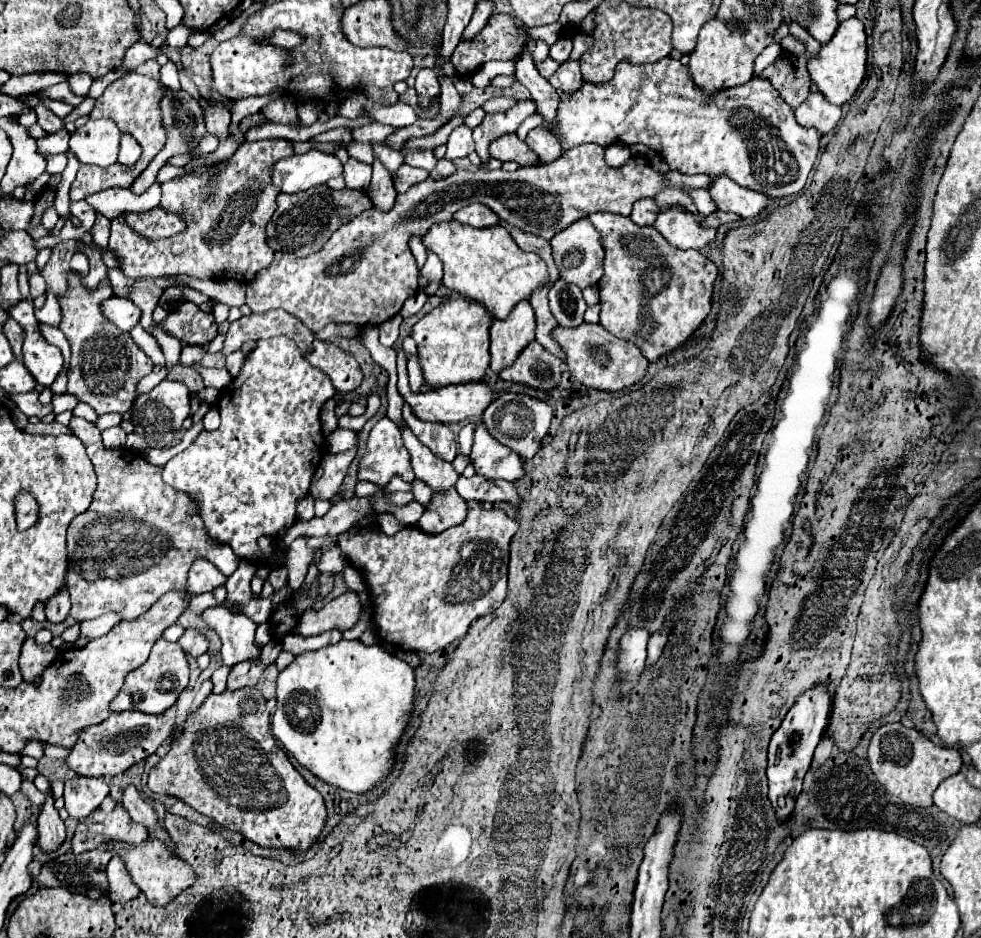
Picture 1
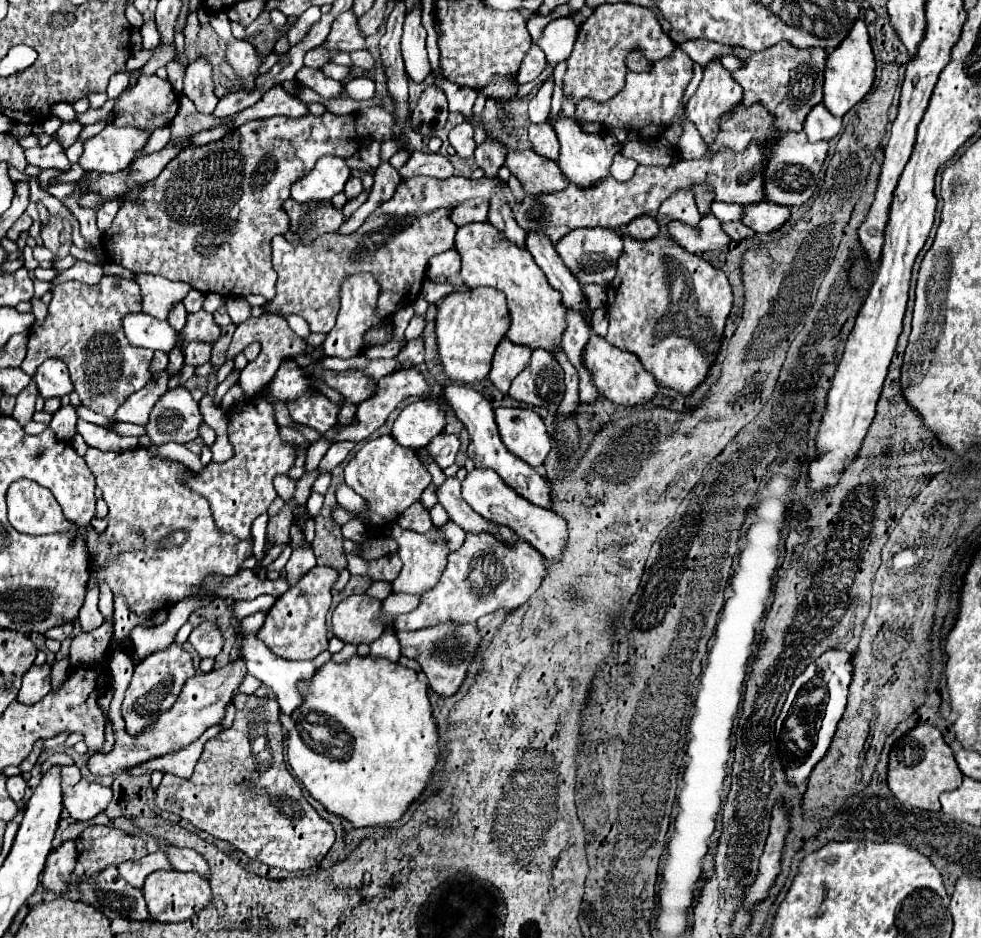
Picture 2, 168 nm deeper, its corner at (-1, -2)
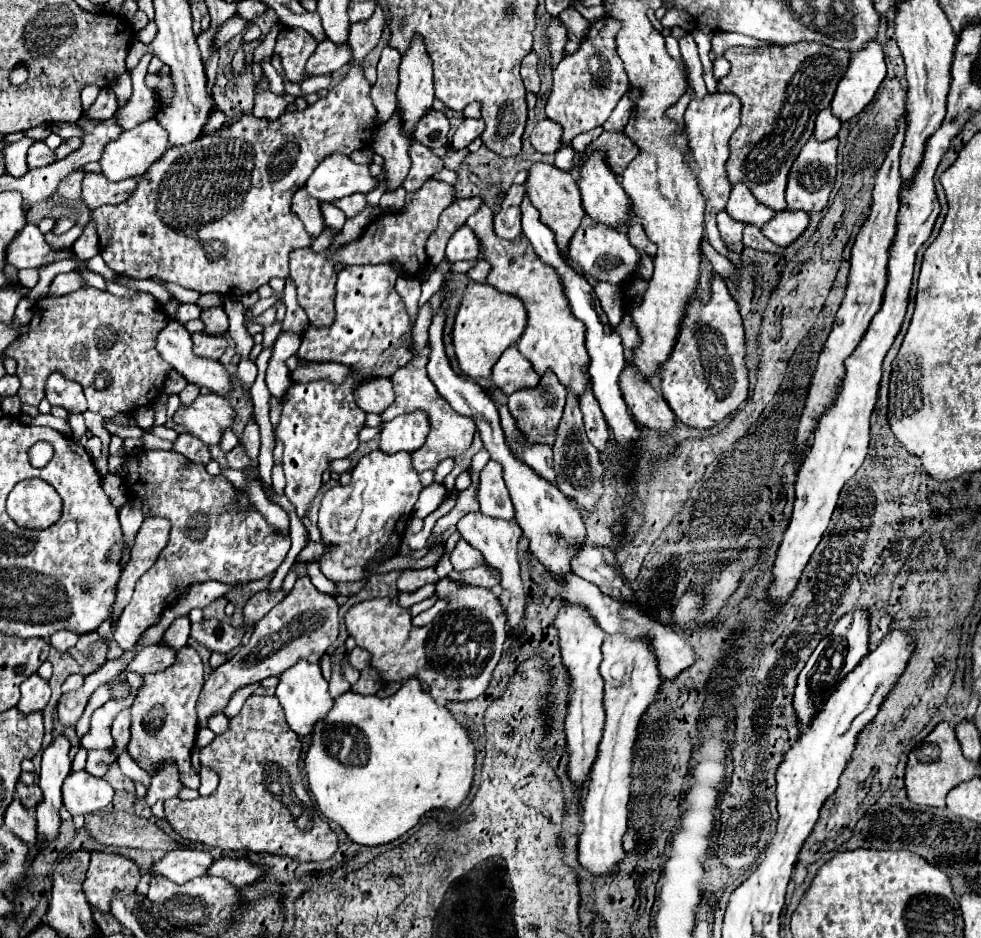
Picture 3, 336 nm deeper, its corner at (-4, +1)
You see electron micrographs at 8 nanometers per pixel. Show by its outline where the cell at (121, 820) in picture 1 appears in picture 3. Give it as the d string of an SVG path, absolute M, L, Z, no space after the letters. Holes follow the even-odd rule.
M92 850L90 854L92 860L82 890L90 904L108 912L114 890L136 890L136 884L140 880L140 866L134 860L116 852Z

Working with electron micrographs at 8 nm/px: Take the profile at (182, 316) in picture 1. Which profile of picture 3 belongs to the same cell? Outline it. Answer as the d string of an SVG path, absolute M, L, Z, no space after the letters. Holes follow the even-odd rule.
M204 308L200 314L200 320L204 322L204 332L212 336L220 336L228 332L228 316L222 308Z

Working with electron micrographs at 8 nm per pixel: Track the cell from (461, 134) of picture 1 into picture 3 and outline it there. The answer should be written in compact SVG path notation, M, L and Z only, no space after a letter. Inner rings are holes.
M464 118L462 124L456 128L454 136L452 136L452 146L456 150L466 148L474 138L478 138L484 130L484 120L472 120L472 118Z

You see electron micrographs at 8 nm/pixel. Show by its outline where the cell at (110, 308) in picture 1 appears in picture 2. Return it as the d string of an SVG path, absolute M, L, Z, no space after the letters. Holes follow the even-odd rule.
M145 313L127 315L123 319L123 329L133 347L145 347L169 355L179 345L179 335L167 321L153 319Z

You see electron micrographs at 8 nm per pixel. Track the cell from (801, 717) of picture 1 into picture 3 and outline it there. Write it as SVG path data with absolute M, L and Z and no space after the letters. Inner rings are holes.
M850 612L848 616L844 616L842 620L836 622L836 630L832 630L830 636L820 640L820 644L808 658L806 666L798 674L792 706L794 706L794 714L798 720L800 732L810 728L810 724L816 718L816 714L820 712L824 700L838 688L838 684L844 680L844 676L848 676L848 672L852 672L868 654L870 654L870 650L868 650L868 614Z

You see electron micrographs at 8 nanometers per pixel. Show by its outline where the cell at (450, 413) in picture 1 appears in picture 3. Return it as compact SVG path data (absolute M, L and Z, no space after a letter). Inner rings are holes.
M424 410L400 414L394 420L382 424L380 450L388 454L400 452L400 450L414 452L424 444L428 432L430 432L430 422Z

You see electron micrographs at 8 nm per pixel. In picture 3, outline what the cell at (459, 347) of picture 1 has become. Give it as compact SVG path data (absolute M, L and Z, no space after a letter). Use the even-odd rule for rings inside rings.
M470 282L458 306L454 330L452 330L454 352L462 374L468 378L488 378L488 376L472 376L472 374L490 374L492 366L498 362L502 352L510 344L518 342L524 328L526 328L526 308L516 296L502 294L490 284Z

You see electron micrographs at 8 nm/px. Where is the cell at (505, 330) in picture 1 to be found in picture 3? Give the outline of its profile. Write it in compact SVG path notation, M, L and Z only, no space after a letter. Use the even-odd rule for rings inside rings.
M514 344L504 350L504 354L494 366L494 384L506 394L512 394L526 386L534 386L538 382L540 376Z

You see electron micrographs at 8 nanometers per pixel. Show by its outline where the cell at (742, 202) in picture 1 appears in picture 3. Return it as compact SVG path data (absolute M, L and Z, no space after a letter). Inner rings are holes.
M782 210L776 212L772 220L768 220L760 230L764 236L768 236L768 240L772 240L774 244L786 248L788 244L792 244L808 226L808 216L802 210Z

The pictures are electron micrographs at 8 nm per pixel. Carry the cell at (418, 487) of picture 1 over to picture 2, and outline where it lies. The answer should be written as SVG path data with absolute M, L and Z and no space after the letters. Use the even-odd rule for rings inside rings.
M435 505L435 507L429 511L429 515L431 515L431 521L433 521L435 527L441 527L441 525L449 523L449 515L447 515L447 511L445 511L441 505Z

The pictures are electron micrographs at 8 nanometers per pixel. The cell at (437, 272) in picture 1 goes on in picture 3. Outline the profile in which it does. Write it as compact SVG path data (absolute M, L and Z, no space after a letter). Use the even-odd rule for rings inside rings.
M468 226L458 228L446 246L448 264L454 264L458 260L476 260L478 254L480 254L480 242L476 242L476 236Z

